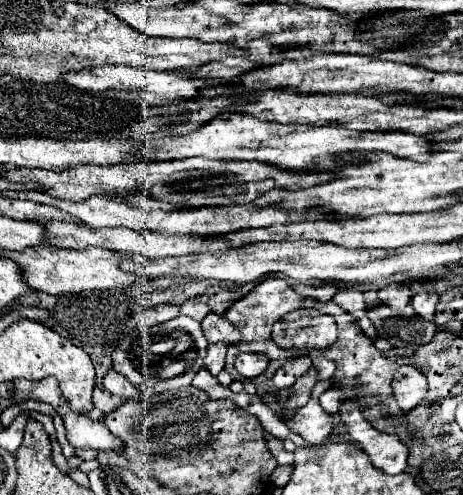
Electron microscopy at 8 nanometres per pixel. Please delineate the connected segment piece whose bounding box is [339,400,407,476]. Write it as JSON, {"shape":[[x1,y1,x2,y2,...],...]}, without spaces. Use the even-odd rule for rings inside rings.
{"shape":[[347,400,341,404,339,408,339,416,341,422,347,428,347,434,351,440,355,440,357,448,361,448,371,464,393,476,393,474,401,474,407,466,407,446,403,442,399,442,397,436,391,434,381,434,377,432,365,418,363,412,357,408,355,400]]}

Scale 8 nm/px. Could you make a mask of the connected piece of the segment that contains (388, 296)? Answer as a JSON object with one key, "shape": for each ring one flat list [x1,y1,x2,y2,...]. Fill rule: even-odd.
{"shape":[[399,286,395,290,379,290,379,298,383,304,391,306,391,308,403,308,411,302,411,288,407,286]]}

